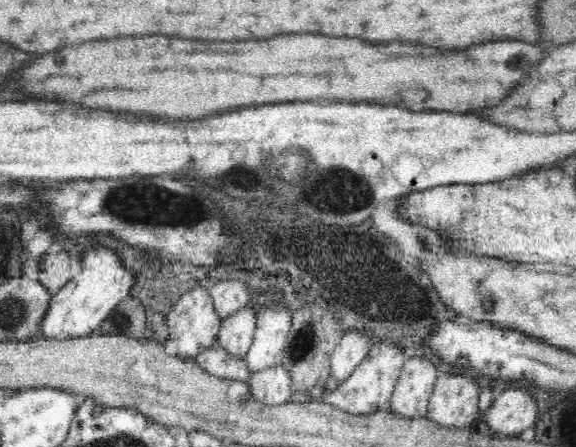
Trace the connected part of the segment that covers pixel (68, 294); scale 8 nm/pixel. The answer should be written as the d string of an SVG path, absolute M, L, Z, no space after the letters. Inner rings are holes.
M95 245L82 255L82 269L49 301L49 311L41 323L41 337L45 339L78 338L97 333L101 322L124 300L137 285L135 273L127 269L121 255L107 247Z

